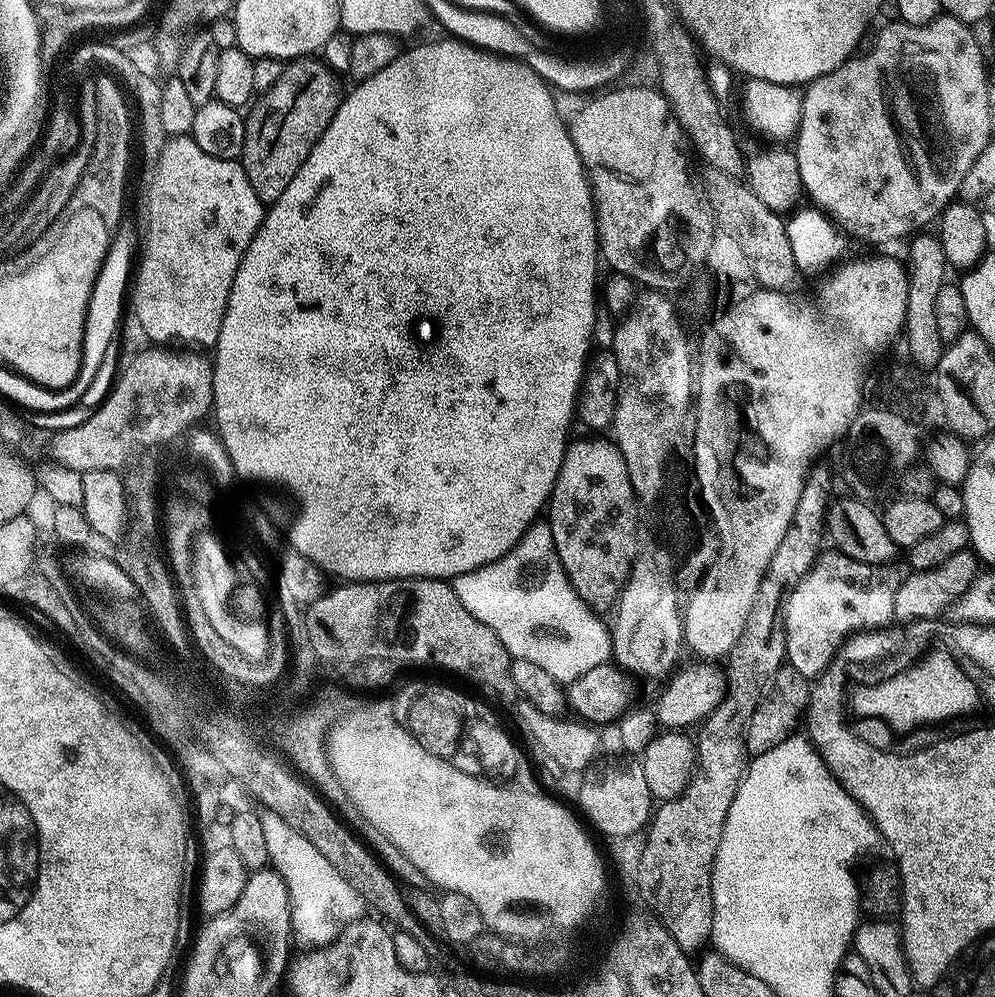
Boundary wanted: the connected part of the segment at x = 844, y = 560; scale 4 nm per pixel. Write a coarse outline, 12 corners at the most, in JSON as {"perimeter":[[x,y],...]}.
{"perimeter":[[821,551],[782,609],[812,680],[846,637],[887,627],[899,575]]}

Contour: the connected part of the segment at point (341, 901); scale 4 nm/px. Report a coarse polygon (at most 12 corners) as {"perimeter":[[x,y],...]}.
{"perimeter":[[268,809],[268,861],[317,943],[360,898],[317,847]]}

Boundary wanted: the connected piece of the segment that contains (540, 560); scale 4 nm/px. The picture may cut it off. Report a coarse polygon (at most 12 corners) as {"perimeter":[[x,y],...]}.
{"perimeter":[[546,522],[453,576],[513,660],[572,685],[612,656]]}

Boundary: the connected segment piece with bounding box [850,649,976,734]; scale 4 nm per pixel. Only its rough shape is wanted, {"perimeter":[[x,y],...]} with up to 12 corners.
{"perimeter":[[941,649],[851,693],[857,717],[893,733],[975,708]]}

